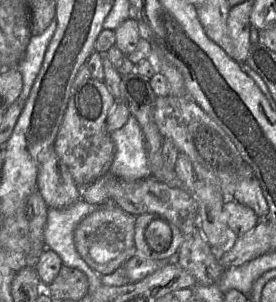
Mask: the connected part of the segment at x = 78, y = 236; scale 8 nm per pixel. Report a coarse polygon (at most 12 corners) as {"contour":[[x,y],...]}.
{"contour":[[116,204],[84,217],[76,250],[99,276],[135,255],[135,215]]}

